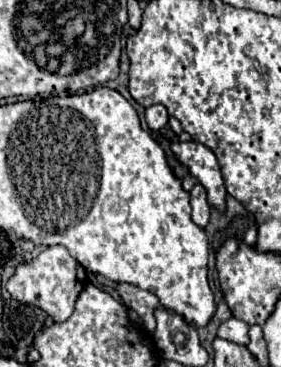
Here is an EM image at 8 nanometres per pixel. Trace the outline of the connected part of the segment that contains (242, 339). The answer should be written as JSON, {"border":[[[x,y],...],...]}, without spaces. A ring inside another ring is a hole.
{"border":[[[231,317],[227,321],[223,321],[221,325],[221,339],[227,339],[227,341],[233,341],[233,343],[241,343],[241,345],[247,345],[249,343],[249,325],[237,317]]]}

